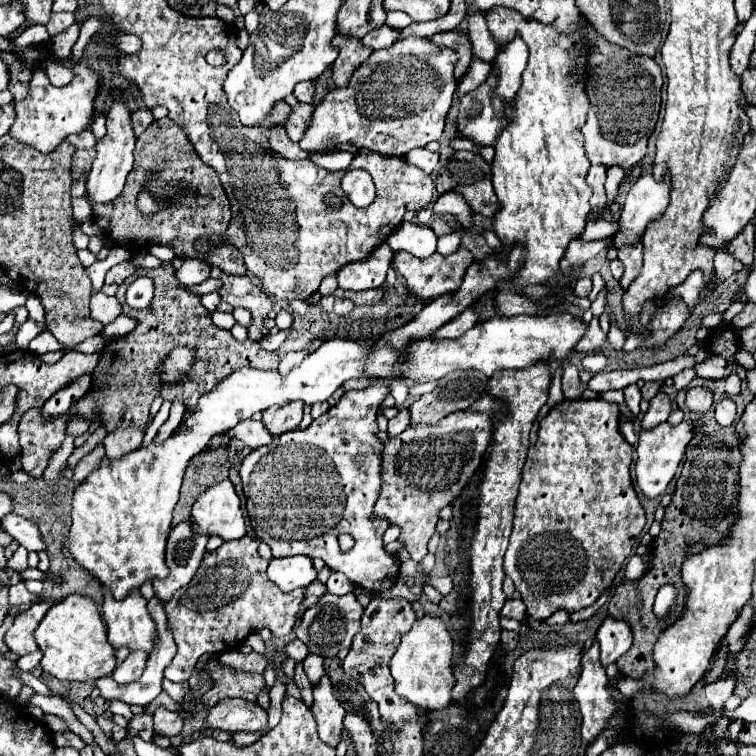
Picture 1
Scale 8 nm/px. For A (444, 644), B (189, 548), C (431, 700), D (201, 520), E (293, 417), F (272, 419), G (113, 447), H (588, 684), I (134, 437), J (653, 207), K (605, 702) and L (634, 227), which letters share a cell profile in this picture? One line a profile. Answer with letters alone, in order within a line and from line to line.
A C
B
D
E F
G I
H K
J L

